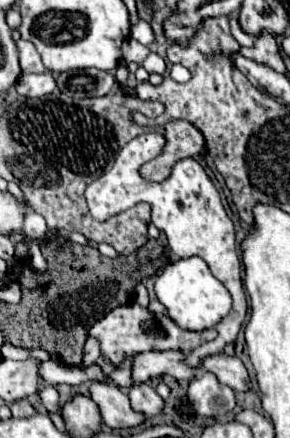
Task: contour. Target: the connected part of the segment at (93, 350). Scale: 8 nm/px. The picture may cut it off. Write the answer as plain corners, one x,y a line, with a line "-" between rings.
90,337
86,341
86,347
84,347
84,363
82,365
90,365
90,363
104,365
104,359
102,359
102,353
100,353
100,343
98,343
96,337

